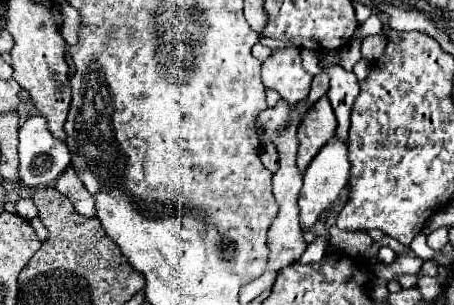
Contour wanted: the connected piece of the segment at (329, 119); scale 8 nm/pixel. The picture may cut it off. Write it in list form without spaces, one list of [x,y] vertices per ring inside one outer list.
[[[327,95],[311,105],[311,109],[301,119],[301,127],[297,129],[299,151],[297,151],[297,167],[305,171],[309,161],[319,153],[319,149],[335,135],[337,119]]]

